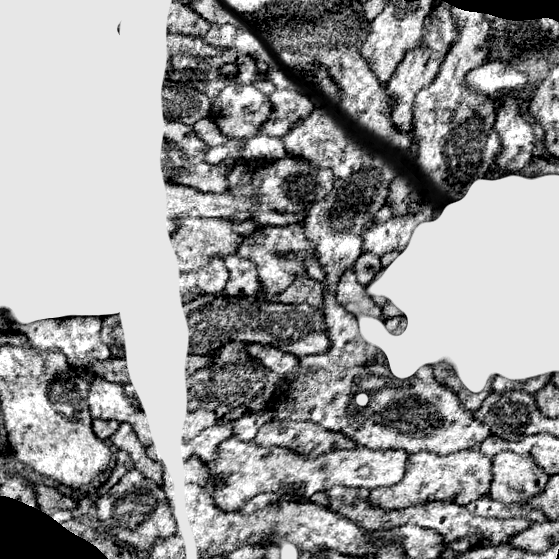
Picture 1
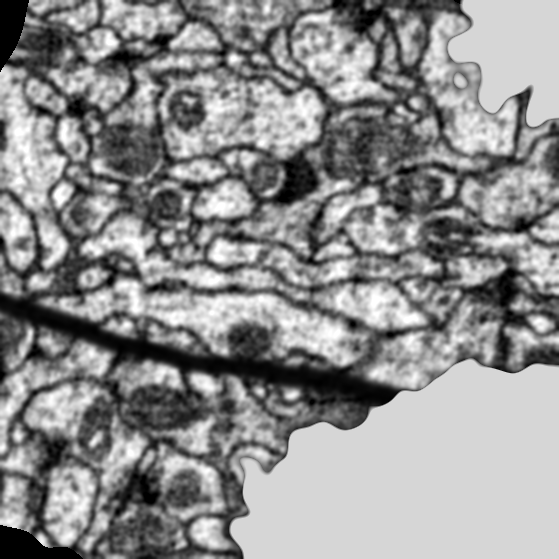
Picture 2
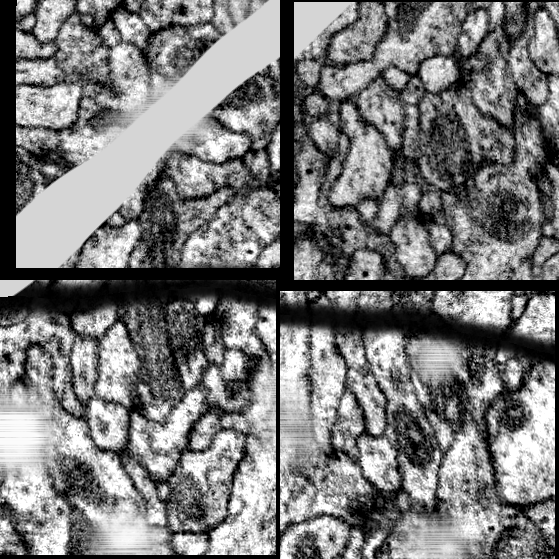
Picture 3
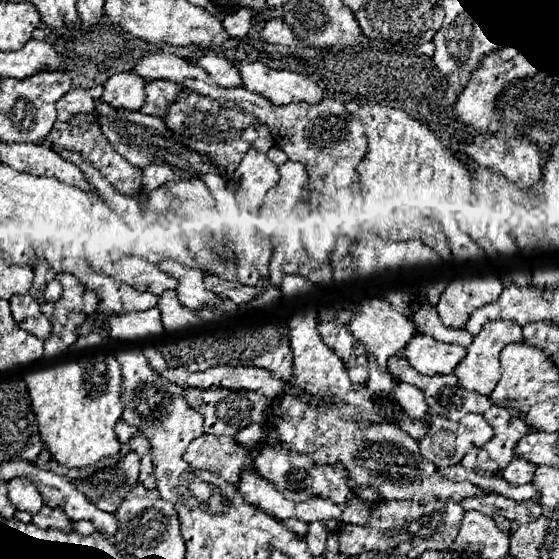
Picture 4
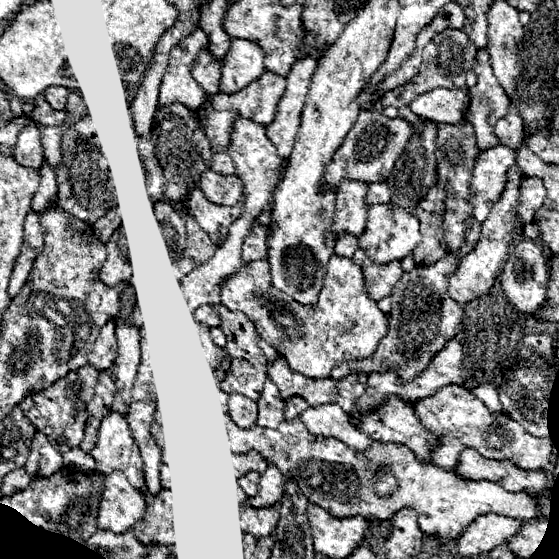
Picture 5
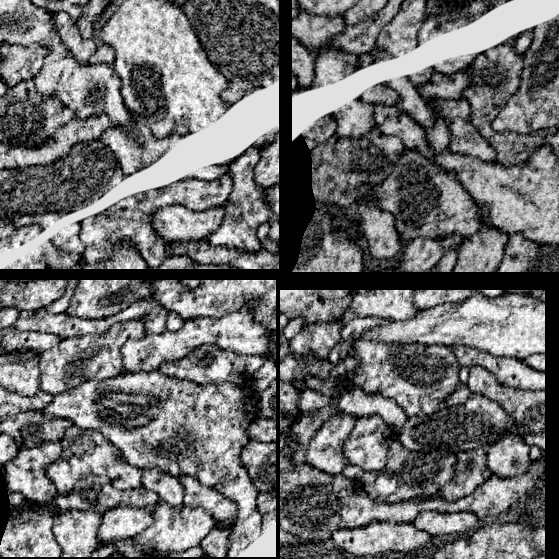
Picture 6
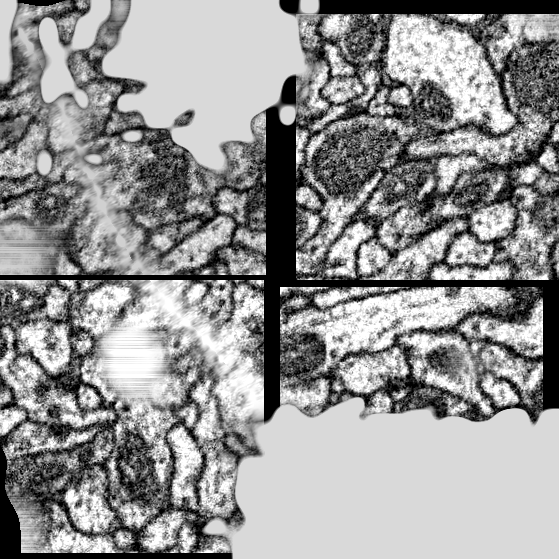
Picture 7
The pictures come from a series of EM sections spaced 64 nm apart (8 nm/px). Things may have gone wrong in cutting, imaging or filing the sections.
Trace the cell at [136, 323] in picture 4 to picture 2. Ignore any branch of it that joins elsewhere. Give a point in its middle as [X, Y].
[469, 273]

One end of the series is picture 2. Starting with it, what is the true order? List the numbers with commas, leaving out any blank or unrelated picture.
2, 3, 7, 5, 1, 6, 4

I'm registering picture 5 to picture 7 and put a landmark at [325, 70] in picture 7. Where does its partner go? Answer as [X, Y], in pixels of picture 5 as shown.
[2, 151]

